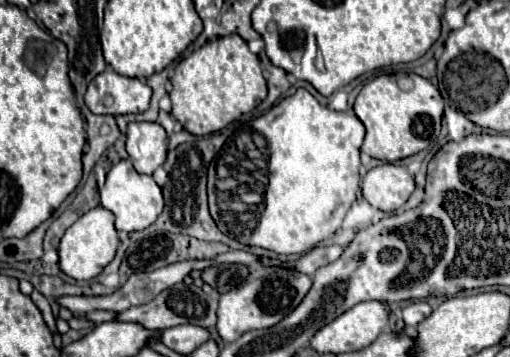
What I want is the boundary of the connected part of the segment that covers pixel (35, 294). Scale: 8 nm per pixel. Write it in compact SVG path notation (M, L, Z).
M36 289L33 290L30 297L32 298L36 306L38 306L39 310L42 312L42 316L48 328L51 330L53 334L57 334L58 331L56 328L56 318L52 313L48 299Z

